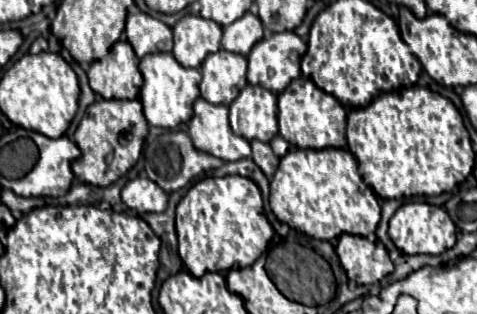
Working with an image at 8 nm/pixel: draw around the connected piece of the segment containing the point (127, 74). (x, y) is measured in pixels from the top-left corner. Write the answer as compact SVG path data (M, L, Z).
M128 41L112 45L110 53L88 69L90 87L104 99L136 99L142 87L138 57Z

